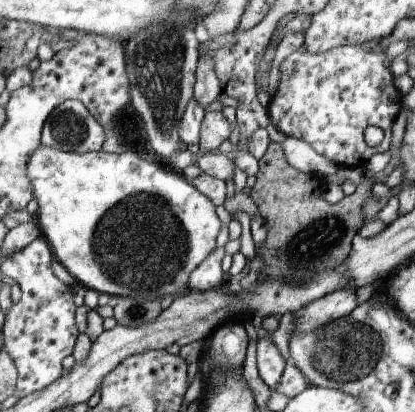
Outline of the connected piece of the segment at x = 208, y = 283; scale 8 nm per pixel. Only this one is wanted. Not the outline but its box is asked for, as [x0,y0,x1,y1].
[188,245,226,291]

